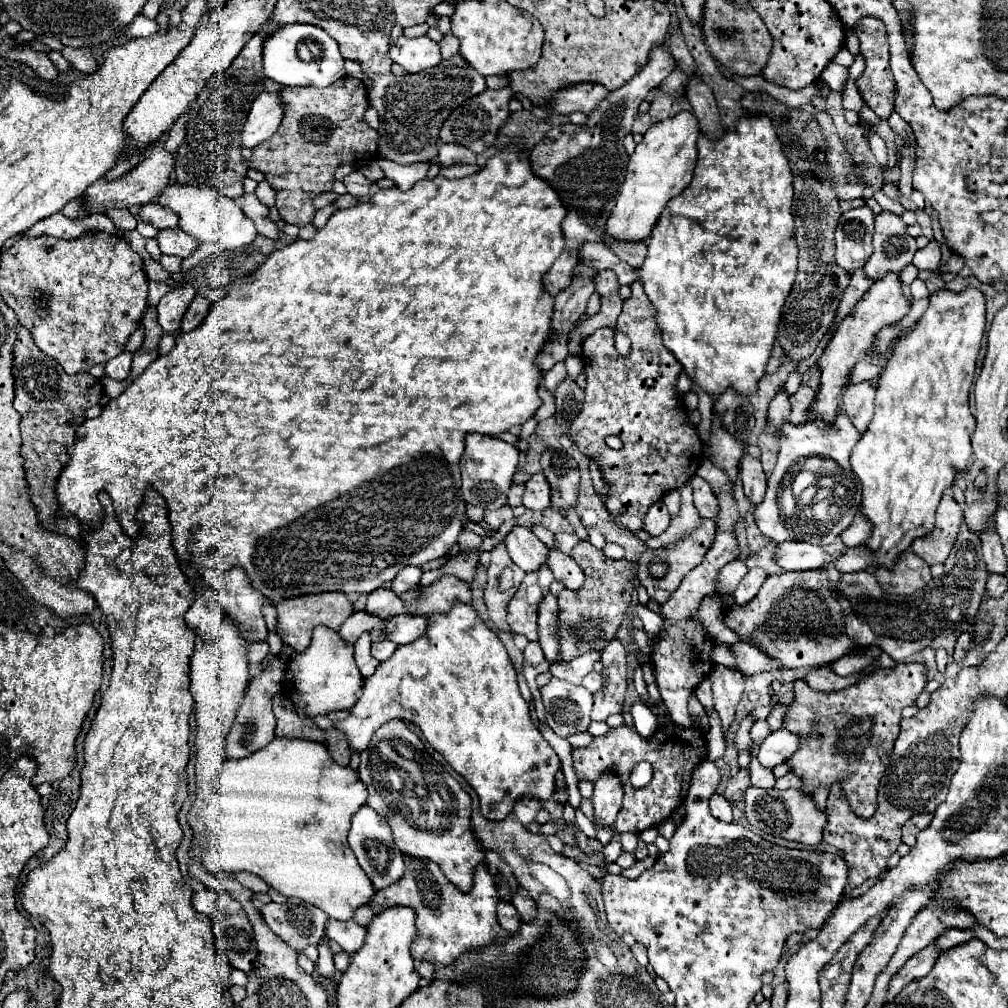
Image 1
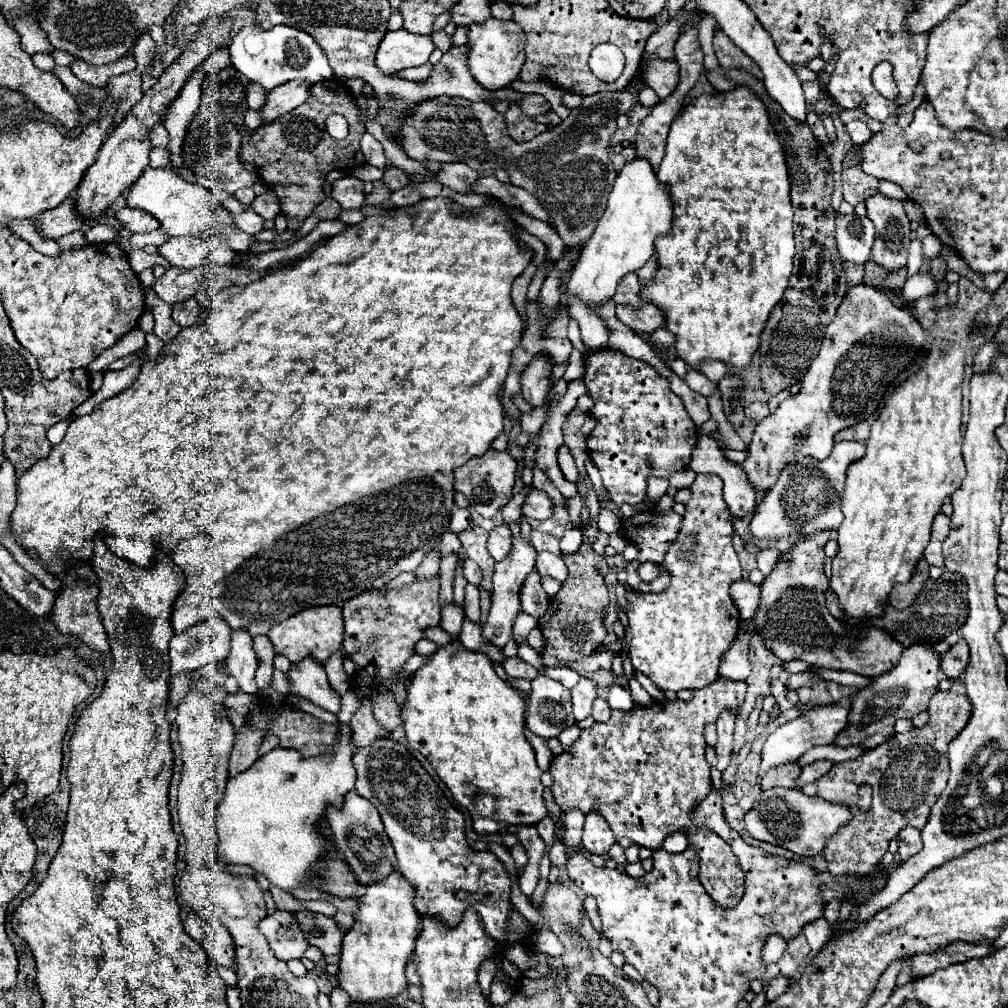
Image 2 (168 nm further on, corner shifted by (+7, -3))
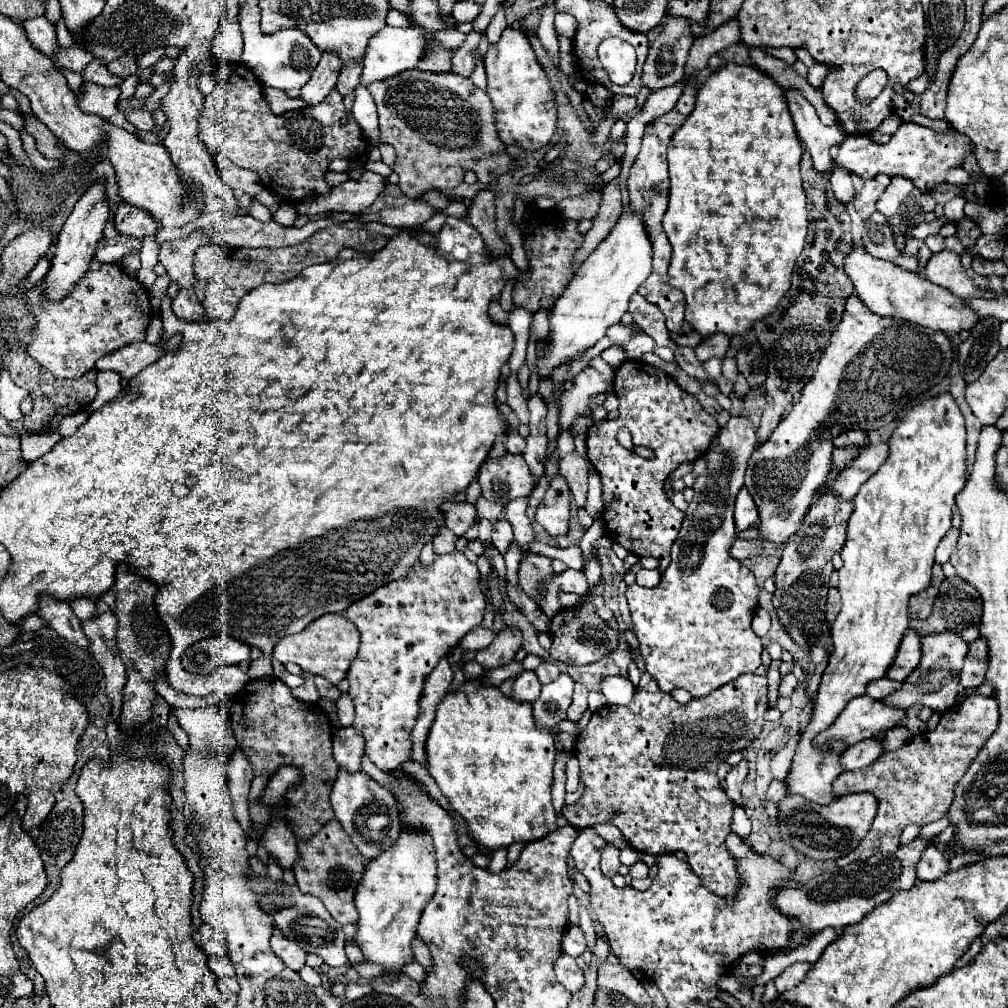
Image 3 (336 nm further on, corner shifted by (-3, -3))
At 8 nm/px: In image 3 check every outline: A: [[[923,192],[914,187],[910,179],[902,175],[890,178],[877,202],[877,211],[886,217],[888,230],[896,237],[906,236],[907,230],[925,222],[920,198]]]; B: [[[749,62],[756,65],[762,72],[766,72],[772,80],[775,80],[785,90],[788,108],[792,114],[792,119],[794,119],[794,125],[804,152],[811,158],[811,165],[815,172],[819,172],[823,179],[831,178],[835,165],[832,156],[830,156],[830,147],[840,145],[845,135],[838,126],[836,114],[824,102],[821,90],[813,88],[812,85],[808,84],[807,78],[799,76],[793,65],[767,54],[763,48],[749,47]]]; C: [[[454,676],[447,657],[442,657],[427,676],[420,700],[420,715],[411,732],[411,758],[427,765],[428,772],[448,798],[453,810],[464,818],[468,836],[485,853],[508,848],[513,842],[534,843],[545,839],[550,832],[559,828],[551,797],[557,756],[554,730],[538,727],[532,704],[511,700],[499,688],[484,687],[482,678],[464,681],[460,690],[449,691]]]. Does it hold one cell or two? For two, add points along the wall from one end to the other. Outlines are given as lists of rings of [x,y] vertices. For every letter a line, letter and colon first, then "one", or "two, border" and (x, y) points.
A: one
B: two, border (785, 91), (796, 89), (813, 107), (817, 117), (824, 124), (837, 126)
C: two, border (449, 692), (437, 704), (435, 716), (427, 734), (425, 742), (427, 764)

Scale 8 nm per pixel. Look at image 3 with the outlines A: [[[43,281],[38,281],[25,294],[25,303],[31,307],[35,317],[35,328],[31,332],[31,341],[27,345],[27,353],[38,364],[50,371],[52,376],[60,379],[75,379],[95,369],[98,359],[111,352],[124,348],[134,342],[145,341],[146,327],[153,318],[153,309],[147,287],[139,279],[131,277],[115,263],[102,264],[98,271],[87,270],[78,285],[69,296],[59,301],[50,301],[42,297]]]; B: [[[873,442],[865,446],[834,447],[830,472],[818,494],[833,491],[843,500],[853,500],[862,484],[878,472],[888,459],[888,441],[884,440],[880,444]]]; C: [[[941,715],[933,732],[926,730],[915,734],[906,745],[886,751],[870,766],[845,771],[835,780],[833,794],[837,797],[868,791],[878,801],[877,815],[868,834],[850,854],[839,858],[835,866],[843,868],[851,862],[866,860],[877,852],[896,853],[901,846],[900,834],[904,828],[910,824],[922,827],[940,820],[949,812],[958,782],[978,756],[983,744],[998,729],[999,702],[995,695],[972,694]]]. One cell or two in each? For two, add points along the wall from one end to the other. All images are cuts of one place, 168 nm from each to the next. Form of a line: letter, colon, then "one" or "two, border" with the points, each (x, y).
A: one
B: two, border (862, 446), (858, 454), (830, 484), (825, 485)
C: one

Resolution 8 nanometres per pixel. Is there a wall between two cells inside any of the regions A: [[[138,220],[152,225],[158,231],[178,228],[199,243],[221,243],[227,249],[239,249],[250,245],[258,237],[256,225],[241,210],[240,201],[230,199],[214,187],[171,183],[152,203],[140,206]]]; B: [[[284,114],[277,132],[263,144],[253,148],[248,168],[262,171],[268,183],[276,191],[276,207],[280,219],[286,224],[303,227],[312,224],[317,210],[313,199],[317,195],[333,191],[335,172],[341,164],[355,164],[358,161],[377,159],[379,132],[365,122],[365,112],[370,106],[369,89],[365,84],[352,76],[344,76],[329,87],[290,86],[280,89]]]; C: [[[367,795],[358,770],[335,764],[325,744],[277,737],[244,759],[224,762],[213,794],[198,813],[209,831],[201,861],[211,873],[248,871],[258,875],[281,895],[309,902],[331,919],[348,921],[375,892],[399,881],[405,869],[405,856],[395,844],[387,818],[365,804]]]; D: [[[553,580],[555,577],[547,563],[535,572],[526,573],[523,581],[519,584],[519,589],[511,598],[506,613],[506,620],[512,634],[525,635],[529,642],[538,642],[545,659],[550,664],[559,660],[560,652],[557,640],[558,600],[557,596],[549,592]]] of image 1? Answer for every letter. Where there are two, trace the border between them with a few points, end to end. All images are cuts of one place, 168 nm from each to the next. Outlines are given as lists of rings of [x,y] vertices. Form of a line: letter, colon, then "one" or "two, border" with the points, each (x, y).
A: two, border (155, 202), (166, 206), (178, 217), (178, 227)
B: one
C: two, border (364, 804), (351, 817), (347, 842), (355, 860), (376, 891)
D: two, border (548, 592), (538, 604), (536, 619), (538, 641)

